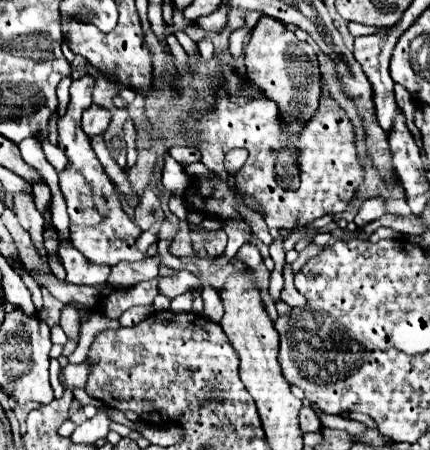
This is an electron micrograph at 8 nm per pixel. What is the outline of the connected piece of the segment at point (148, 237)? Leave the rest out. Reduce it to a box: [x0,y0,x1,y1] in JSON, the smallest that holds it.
[136,231,158,251]

